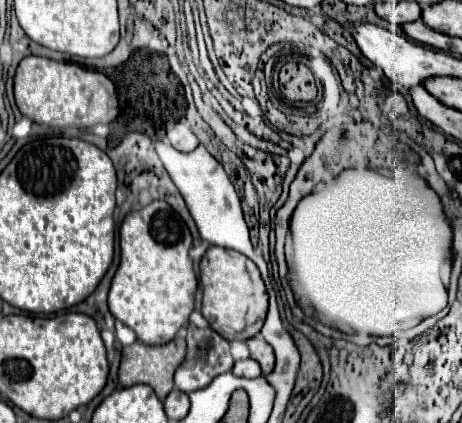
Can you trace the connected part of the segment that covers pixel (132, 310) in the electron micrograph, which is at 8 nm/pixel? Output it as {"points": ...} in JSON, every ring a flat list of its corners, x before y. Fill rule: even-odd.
{"points":[[152,201,148,207,132,211,130,215,126,215,120,227,120,265,112,279,112,287,108,293,108,307,118,321,134,329,138,339,148,345,164,345,172,341,180,331,180,327,188,323,188,317,194,311,198,281,194,273,194,261,188,255,190,247,192,247,192,235,186,223,164,201]]}

